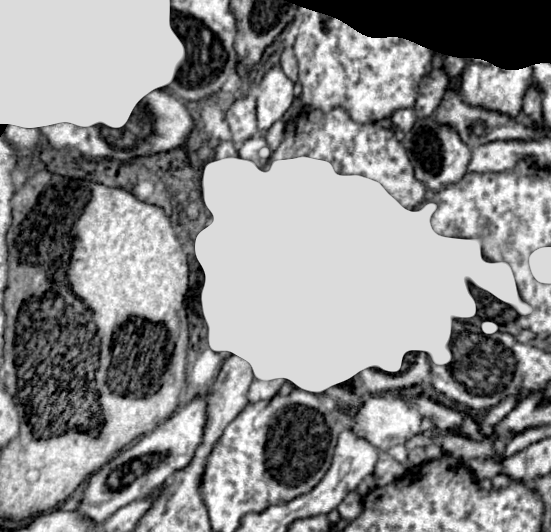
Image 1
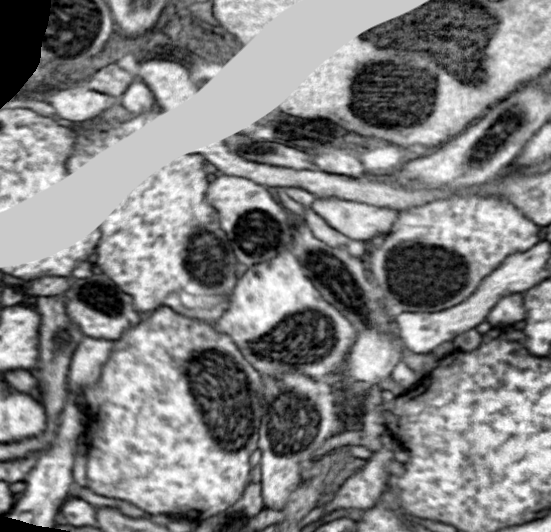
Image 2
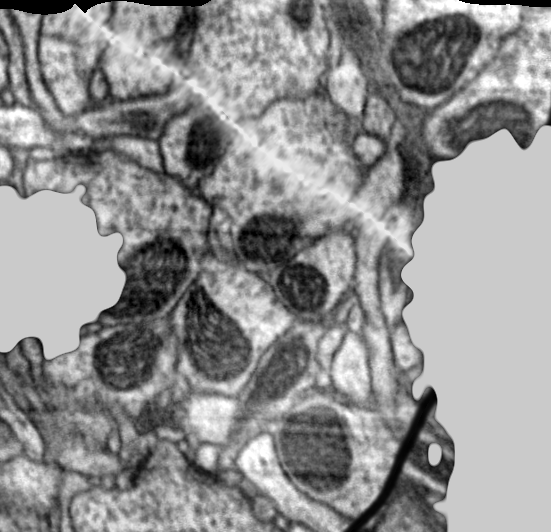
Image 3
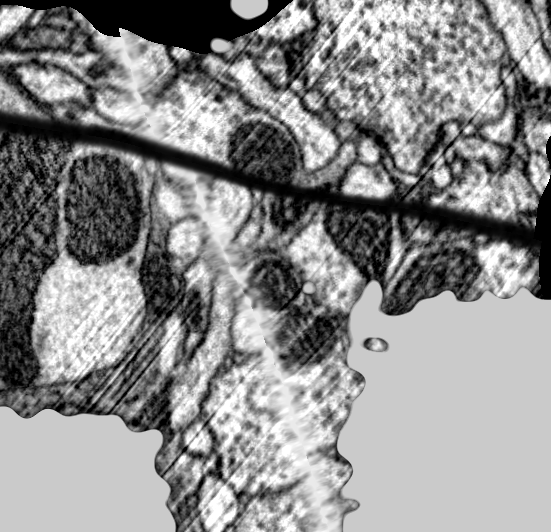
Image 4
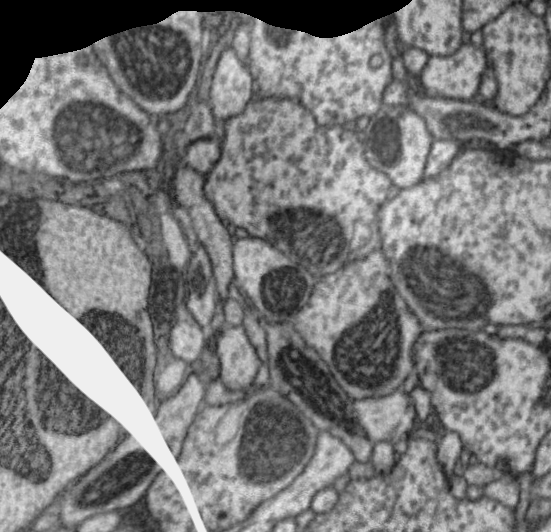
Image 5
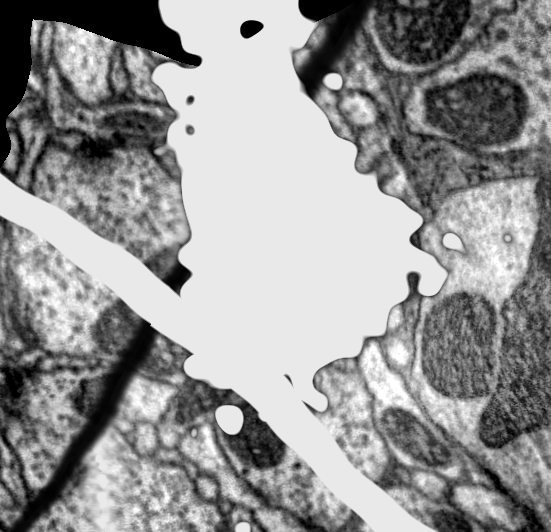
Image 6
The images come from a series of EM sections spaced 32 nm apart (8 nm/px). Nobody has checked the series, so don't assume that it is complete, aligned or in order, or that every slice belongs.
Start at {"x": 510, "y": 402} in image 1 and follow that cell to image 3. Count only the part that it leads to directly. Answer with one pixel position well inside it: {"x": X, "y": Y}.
{"x": 128, "y": 431}

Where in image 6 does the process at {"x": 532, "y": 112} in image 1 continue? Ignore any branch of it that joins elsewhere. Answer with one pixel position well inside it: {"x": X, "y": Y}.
{"x": 119, "y": 82}

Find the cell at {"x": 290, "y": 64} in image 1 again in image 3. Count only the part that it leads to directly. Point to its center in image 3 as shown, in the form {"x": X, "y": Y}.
{"x": 336, "y": 44}

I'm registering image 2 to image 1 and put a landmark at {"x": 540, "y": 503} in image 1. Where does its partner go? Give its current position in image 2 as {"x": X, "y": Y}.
{"x": 400, "y": 510}

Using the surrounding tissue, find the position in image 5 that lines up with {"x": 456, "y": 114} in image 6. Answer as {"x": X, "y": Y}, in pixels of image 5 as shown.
{"x": 116, "y": 146}

